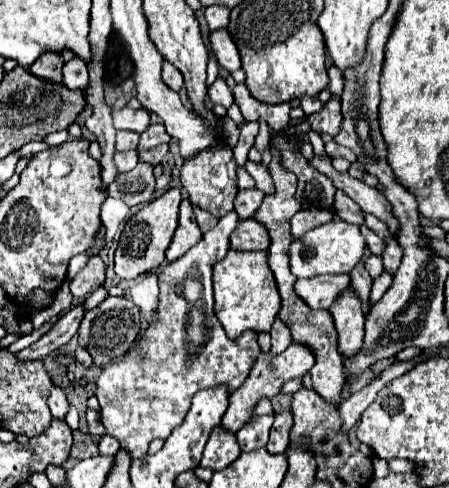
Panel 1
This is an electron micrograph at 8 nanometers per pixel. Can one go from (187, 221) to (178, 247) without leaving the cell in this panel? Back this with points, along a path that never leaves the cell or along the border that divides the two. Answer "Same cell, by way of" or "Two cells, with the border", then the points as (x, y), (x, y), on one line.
Same cell, by way of (191, 236)

